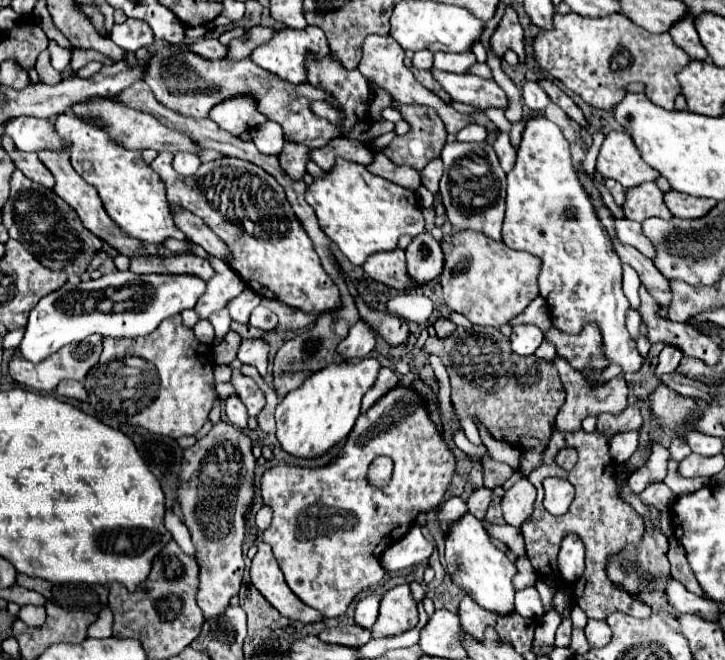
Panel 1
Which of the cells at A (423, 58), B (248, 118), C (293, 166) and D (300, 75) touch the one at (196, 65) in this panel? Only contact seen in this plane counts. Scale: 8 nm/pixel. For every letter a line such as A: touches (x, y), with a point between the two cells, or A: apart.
A: apart
B: touches (241, 95)
C: touches (298, 142)
D: touches (275, 74)

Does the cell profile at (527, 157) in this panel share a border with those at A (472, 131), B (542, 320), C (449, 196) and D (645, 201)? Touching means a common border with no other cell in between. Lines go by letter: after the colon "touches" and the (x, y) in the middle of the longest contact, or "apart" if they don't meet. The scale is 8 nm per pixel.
A: apart
B: touches (548, 308)
C: touches (504, 207)
D: apart

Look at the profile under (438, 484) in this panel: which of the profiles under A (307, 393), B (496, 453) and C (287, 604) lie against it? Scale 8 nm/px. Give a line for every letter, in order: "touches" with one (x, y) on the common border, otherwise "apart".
A: touches (353, 425)
B: apart
C: touches (287, 583)

